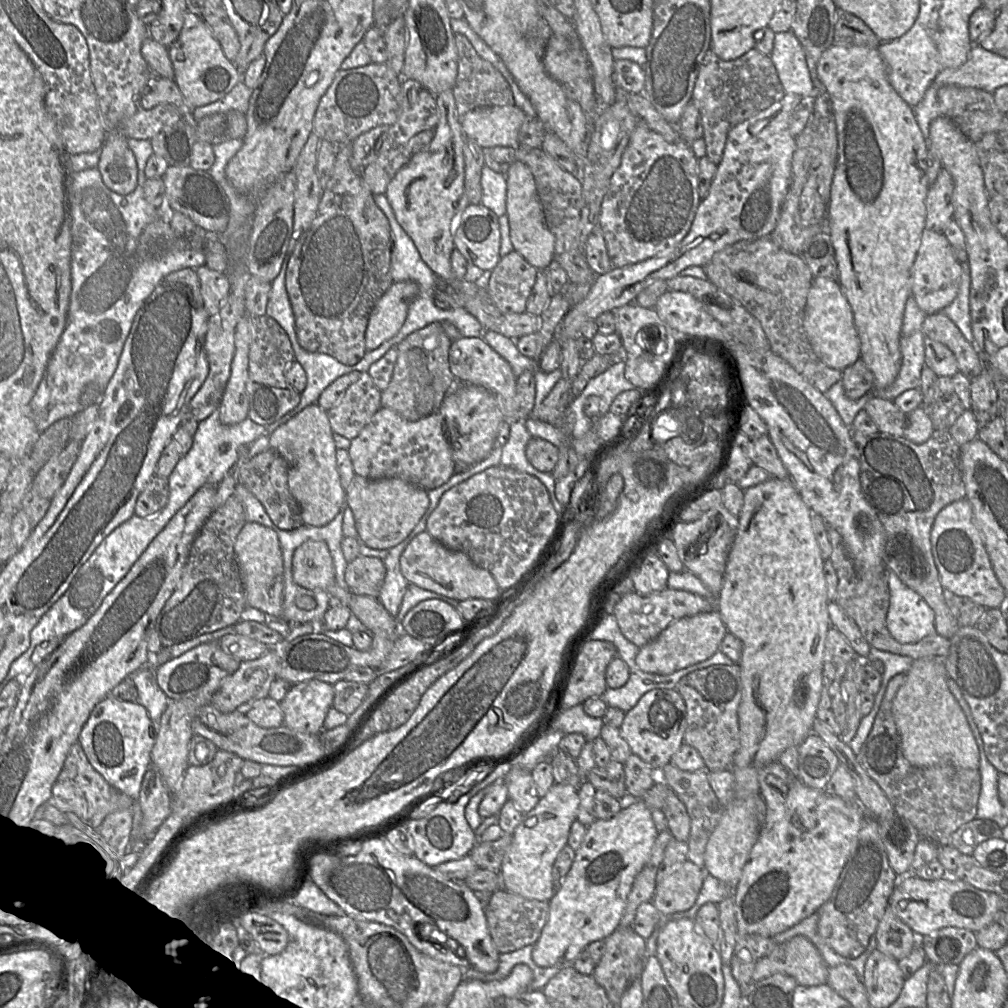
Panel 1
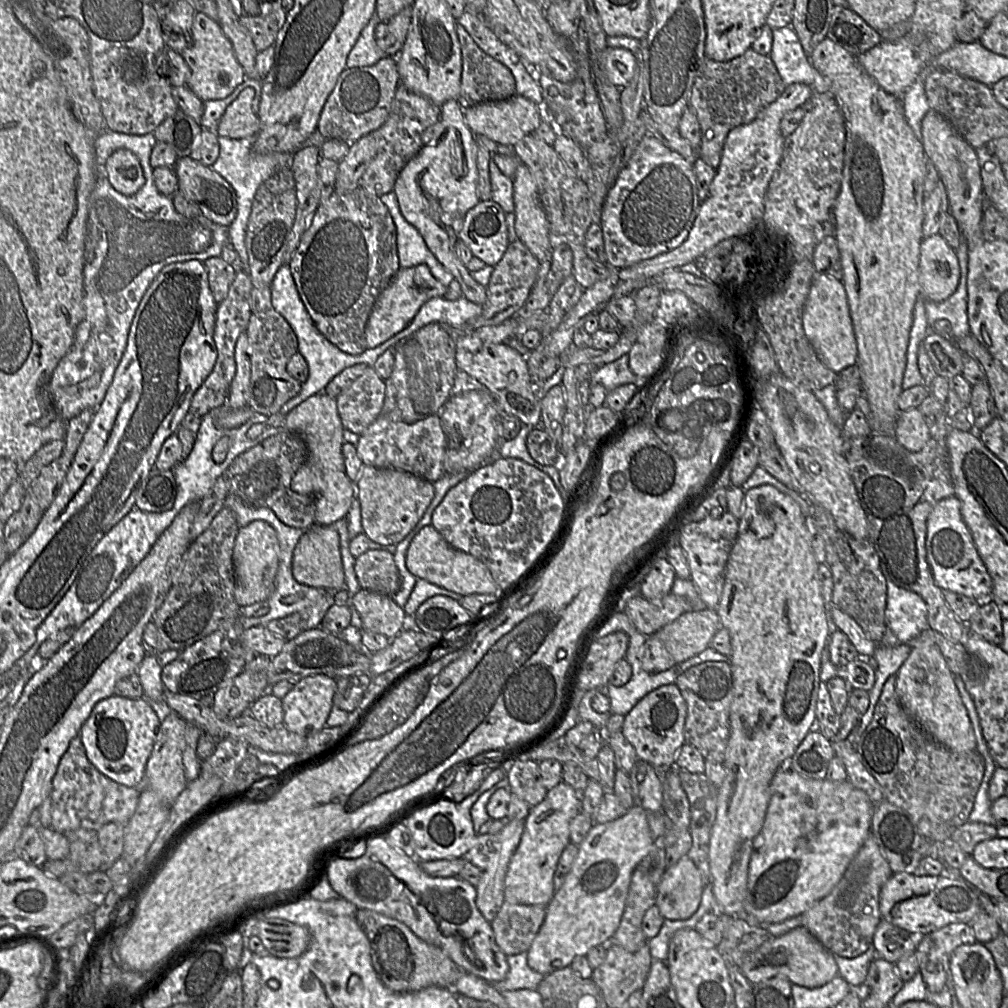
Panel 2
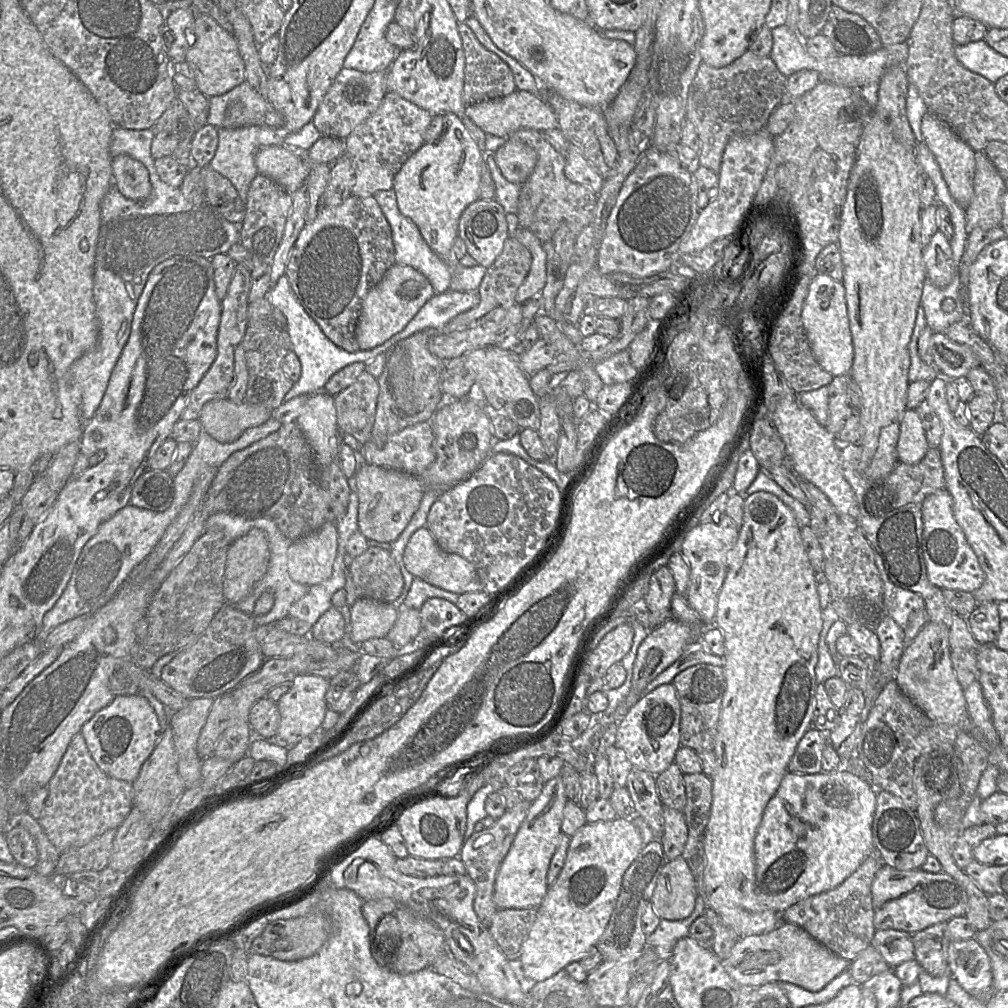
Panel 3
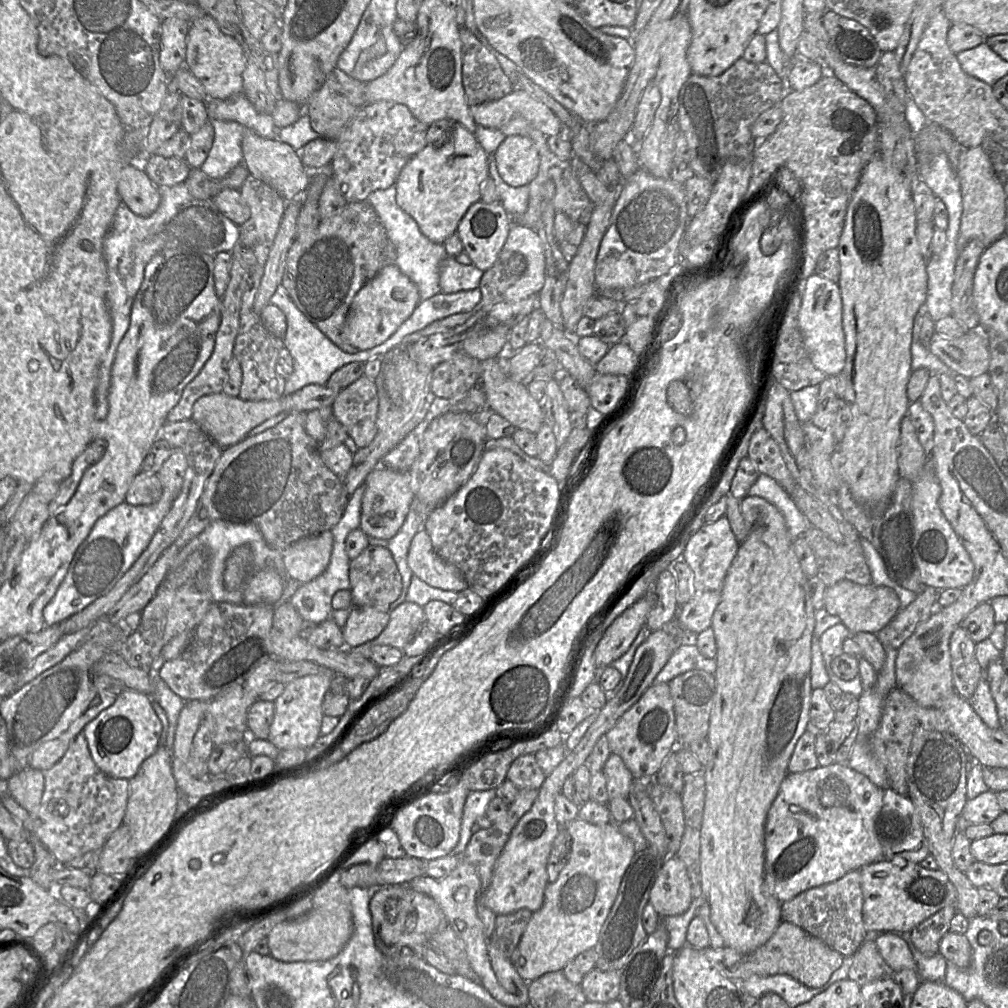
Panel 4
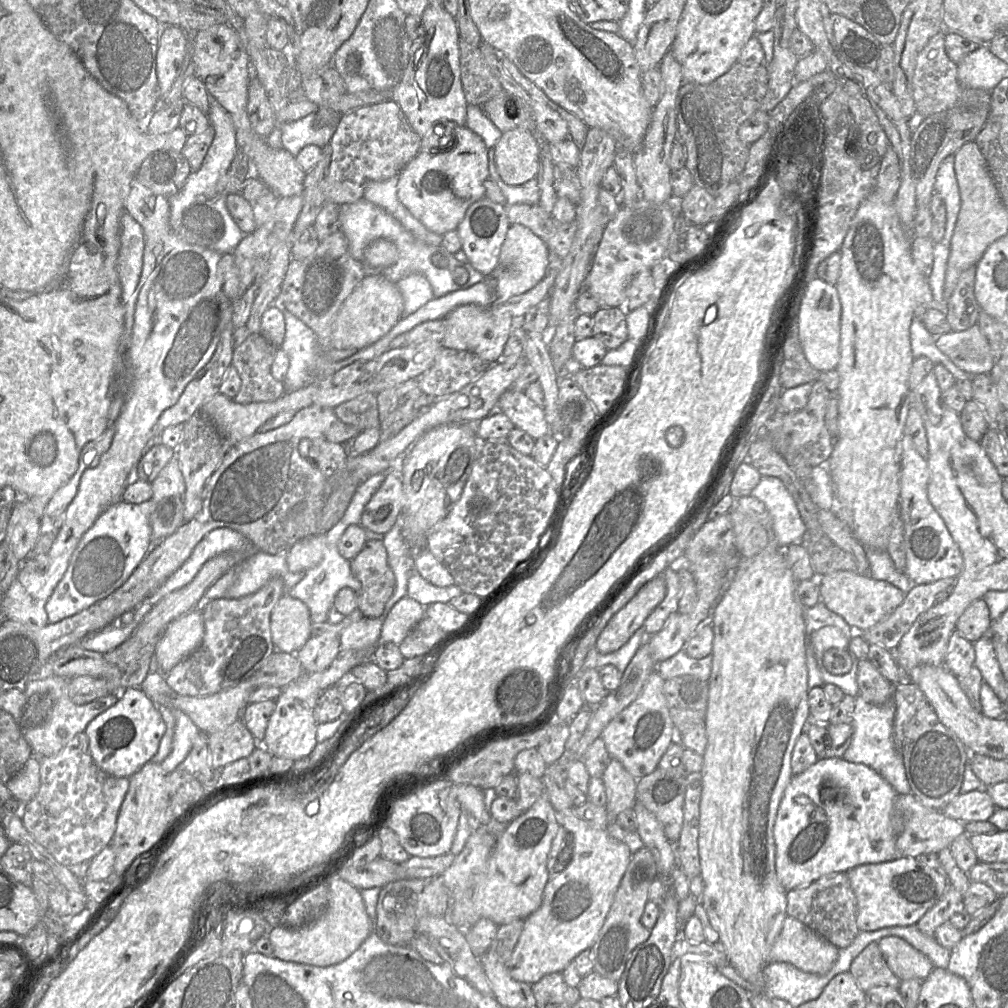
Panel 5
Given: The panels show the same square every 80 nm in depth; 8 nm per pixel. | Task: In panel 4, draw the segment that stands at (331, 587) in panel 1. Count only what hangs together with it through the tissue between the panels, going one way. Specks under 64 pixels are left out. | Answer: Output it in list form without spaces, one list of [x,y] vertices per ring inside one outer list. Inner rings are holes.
[[[331,530],[290,544],[282,551],[287,574],[299,584],[317,578],[328,567],[332,548]]]

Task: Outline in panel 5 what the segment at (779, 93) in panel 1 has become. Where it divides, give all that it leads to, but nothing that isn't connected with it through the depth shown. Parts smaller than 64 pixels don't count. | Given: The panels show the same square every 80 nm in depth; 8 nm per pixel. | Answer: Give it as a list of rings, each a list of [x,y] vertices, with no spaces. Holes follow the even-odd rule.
[[[735,63],[715,81],[702,85],[683,83],[676,99],[678,140],[687,153],[686,167],[693,183],[718,196],[745,168],[749,145],[739,139],[740,125],[759,110],[768,87],[766,64],[744,66]]]

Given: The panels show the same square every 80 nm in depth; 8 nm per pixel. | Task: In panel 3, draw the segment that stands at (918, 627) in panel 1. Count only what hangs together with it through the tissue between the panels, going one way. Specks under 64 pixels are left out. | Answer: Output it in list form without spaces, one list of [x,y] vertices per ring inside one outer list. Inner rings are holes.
[[[875,553],[875,564],[878,568],[884,590],[885,612],[904,629],[909,615],[925,608],[925,601],[915,592],[896,586],[889,578],[881,556]]]

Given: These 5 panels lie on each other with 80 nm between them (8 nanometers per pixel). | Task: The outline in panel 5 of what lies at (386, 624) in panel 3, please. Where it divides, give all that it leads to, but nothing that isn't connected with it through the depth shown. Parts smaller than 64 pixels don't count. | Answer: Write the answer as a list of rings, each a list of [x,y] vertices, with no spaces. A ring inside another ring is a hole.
[[[362,617],[345,628],[340,638],[341,651],[370,648],[378,643],[384,620],[382,617]]]

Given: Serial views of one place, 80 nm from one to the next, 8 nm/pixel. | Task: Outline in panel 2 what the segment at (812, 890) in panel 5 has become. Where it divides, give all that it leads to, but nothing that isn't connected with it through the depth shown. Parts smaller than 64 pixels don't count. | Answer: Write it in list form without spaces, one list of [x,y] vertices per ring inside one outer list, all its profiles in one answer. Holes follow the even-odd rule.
[[[870,834],[850,862],[841,880],[827,896],[799,916],[761,926],[765,926],[768,933],[774,937],[799,926],[807,928],[833,954],[838,966],[838,975],[843,977],[852,989],[862,989],[863,993],[869,965],[876,957],[873,936],[882,920],[879,909],[880,891],[893,874],[876,840]]]

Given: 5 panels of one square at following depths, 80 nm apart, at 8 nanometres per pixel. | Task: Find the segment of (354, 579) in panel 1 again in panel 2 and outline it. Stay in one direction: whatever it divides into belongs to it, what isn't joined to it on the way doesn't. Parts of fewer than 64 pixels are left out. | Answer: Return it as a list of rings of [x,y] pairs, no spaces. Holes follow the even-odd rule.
[[[369,549],[355,558],[353,568],[361,590],[392,597],[400,589],[398,569],[387,551]]]

